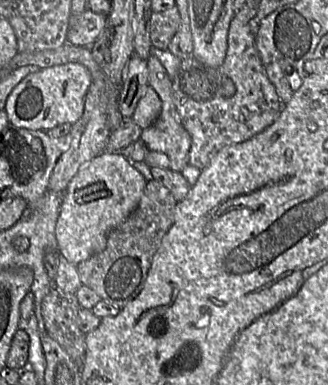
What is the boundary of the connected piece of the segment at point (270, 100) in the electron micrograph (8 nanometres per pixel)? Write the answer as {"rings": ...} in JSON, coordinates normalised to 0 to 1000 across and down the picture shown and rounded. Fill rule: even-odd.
{"rings":[[[716,42],[695,78],[689,148],[671,171],[640,174],[579,145],[552,156],[534,195],[518,200],[540,294],[585,358],[573,423],[579,431],[622,439],[668,390],[799,343],[857,291],[863,273],[811,195],[780,125],[784,73],[787,65],[765,73],[759,60],[741,60]],[[683,200],[707,205],[720,223],[716,244],[701,252],[680,247]]]}

